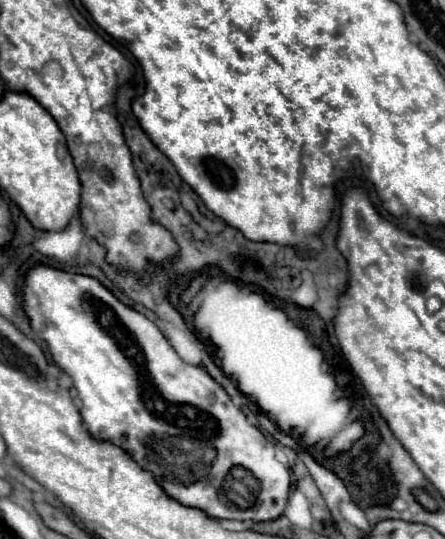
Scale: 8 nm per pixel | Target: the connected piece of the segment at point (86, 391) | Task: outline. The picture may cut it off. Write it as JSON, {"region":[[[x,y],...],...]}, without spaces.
{"region":[[[37,263],[31,269],[27,269],[25,273],[25,283],[23,283],[23,301],[25,301],[25,315],[31,323],[31,329],[47,343],[49,353],[55,361],[55,365],[65,371],[71,379],[73,379],[73,387],[77,391],[77,398],[80,401],[79,413],[83,417],[83,423],[87,425],[87,431],[93,439],[97,441],[109,441],[121,449],[125,449],[133,461],[143,467],[145,471],[151,471],[157,485],[175,501],[179,501],[185,507],[197,507],[201,511],[205,511],[209,517],[213,519],[237,519],[237,521],[273,521],[277,517],[283,515],[285,503],[287,503],[287,495],[289,495],[289,469],[279,463],[275,459],[275,445],[255,427],[251,425],[245,415],[231,403],[229,395],[225,393],[225,389],[209,375],[205,373],[201,367],[197,365],[189,365],[185,363],[175,351],[173,347],[167,343],[167,339],[163,337],[163,333],[155,327],[153,321],[149,321],[143,313],[135,311],[133,307],[127,307],[125,303],[121,303],[101,281],[97,281],[95,277],[89,275],[79,275],[79,273],[69,273],[69,271],[61,271],[55,267],[49,267],[45,263]]]}

